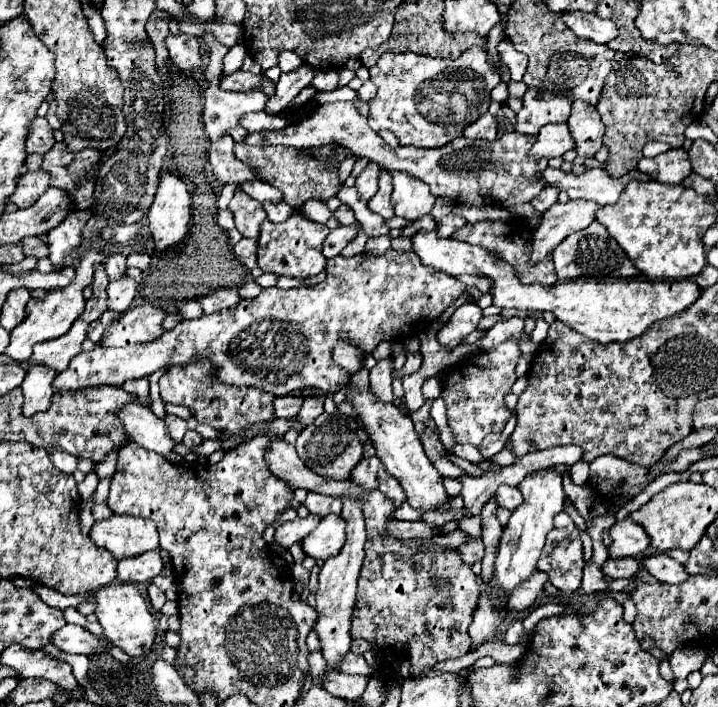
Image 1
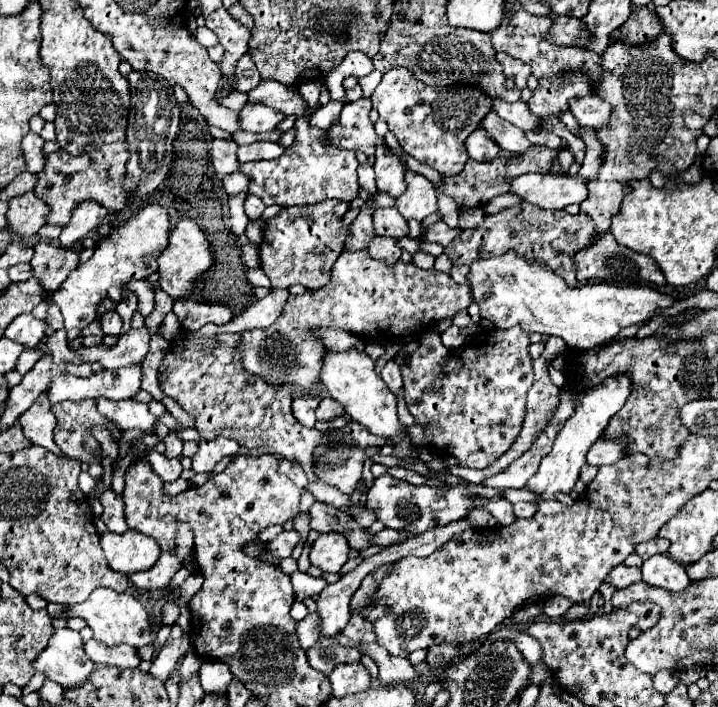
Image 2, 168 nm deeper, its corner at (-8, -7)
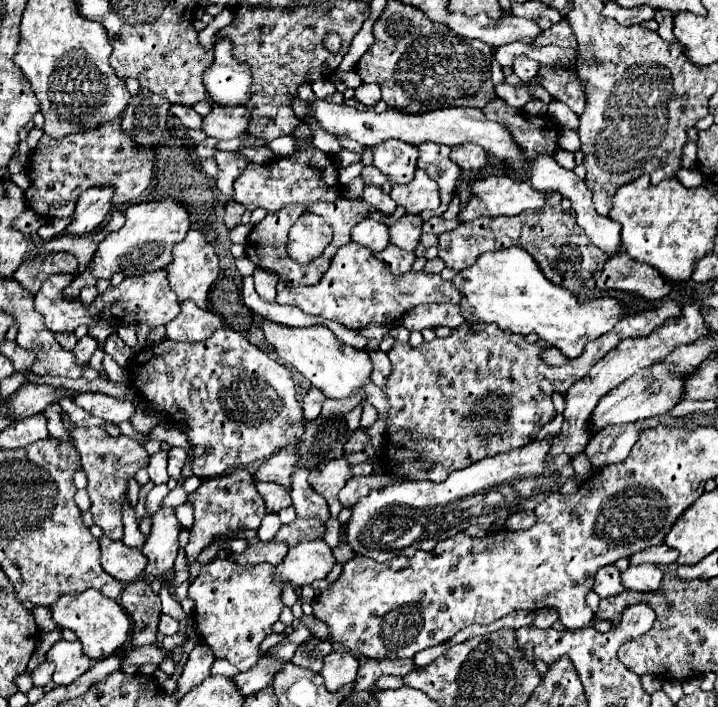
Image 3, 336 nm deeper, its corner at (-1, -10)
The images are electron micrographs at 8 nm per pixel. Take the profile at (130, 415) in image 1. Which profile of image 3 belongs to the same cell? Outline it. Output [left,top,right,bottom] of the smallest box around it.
[74,392,134,424]

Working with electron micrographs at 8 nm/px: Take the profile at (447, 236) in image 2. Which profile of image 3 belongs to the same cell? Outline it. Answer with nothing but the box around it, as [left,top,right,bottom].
[390,214,422,250]

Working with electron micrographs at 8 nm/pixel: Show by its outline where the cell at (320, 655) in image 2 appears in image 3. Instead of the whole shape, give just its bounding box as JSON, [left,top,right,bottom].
[292,638,332,672]

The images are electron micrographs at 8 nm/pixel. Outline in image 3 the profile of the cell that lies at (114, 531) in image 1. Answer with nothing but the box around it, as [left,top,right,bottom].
[100,536,148,584]

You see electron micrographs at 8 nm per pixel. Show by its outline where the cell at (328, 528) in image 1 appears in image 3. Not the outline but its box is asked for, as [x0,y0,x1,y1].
[276,538,336,586]

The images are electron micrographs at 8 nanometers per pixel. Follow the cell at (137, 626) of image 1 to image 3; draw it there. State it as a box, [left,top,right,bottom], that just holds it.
[50,590,130,660]

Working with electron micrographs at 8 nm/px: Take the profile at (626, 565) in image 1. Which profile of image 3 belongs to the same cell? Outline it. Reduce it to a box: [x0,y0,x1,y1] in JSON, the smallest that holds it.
[594,566,624,598]

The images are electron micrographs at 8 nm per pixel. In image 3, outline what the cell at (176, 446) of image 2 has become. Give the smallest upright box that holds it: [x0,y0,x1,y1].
[148,450,168,484]

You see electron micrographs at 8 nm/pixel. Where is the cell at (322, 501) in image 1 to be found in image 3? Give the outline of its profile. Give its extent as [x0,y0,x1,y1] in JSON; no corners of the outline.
[274,518,324,546]

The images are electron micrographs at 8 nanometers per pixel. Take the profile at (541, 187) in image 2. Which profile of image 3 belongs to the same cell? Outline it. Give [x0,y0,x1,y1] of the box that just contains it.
[458,176,546,222]

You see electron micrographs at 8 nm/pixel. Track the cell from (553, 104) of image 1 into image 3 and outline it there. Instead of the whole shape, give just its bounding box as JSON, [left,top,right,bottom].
[494,84,532,108]

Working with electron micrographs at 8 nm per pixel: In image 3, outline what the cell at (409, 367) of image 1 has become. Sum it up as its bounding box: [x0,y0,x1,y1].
[378,298,682,480]

